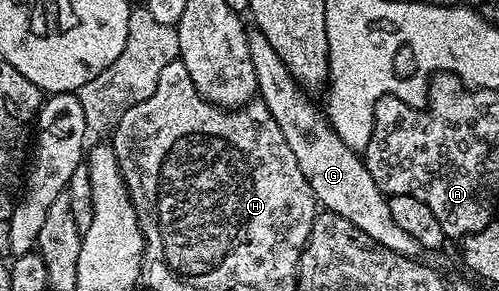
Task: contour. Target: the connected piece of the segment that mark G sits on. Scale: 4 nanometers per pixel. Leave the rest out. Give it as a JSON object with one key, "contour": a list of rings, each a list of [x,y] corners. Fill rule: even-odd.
{"contour":[[[258,30],[248,32],[250,46],[250,62],[254,62],[254,78],[258,99],[266,102],[266,110],[274,114],[274,122],[282,130],[286,142],[298,162],[302,174],[306,174],[306,182],[310,182],[310,190],[314,190],[321,209],[346,218],[346,222],[354,222],[362,234],[366,234],[374,242],[386,246],[386,250],[394,250],[411,260],[419,260],[437,270],[443,269],[444,252],[435,248],[422,246],[422,242],[414,242],[406,230],[394,222],[390,215],[388,197],[370,178],[370,170],[365,166],[361,153],[350,150],[342,138],[332,129],[332,123],[323,111],[311,100],[309,93],[301,88],[300,83],[286,70],[286,62],[274,54],[274,46],[266,42],[266,34]]]}

